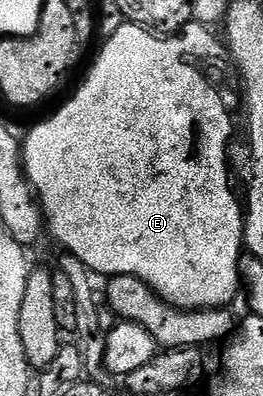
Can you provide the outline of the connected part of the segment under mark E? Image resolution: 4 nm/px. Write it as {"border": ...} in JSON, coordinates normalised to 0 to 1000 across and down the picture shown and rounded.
{"border":[[[468,56],[456,66],[456,76],[441,76],[441,86],[426,86],[426,96],[399,104],[384,116],[388,124],[373,131],[373,144],[357,152],[357,164],[342,172],[342,184],[327,192],[327,205],[300,217],[281,232],[281,245],[209,288],[194,303],[160,303],[114,336],[103,338],[99,354],[80,356],[84,369],[84,419],[99,429],[99,455],[110,460],[114,472],[129,477],[144,513],[160,518],[160,551],[167,558],[171,583],[183,596],[194,596],[213,614],[236,624],[232,634],[240,639],[304,652],[304,662],[319,662],[319,672],[338,677],[346,689],[373,692],[373,687],[392,687],[392,699],[414,702],[426,697],[513,697],[532,702],[532,712],[548,712],[570,725],[570,730],[589,737],[608,753],[624,753],[646,765],[658,778],[700,778],[711,783],[749,783],[757,778],[837,778],[856,780],[859,768],[875,768],[890,758],[890,745],[909,745],[913,737],[913,705],[909,705],[909,677],[905,659],[928,644],[928,515],[905,495],[890,487],[890,475],[875,467],[875,444],[882,455],[882,414],[867,402],[867,386],[878,381],[875,351],[890,343],[890,303],[875,295],[875,283],[859,275],[859,263],[844,255],[844,242],[825,232],[833,227],[810,210],[787,202],[783,184],[760,169],[749,172],[722,152],[768,152],[779,141],[798,141],[810,131],[848,129],[852,111],[840,98],[829,101],[810,91],[802,73],[779,61],[741,61],[734,56],[700,63],[692,73],[673,86],[589,86],[582,78],[559,76],[532,61],[498,61],[490,56]]]}

